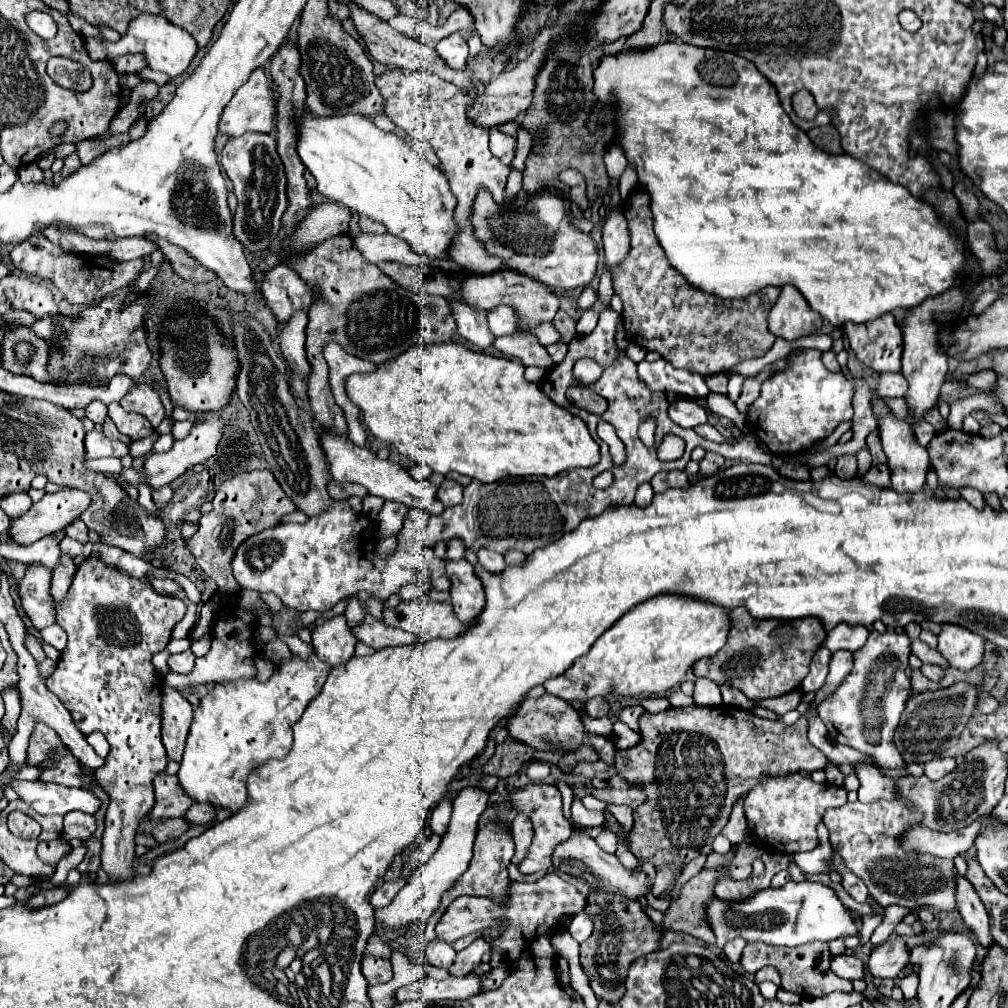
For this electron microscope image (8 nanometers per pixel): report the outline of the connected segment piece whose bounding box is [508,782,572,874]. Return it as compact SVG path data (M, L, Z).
M528 782L518 792L508 796L508 802L512 804L514 810L526 814L530 818L532 826L534 826L532 844L528 848L526 858L518 866L520 872L522 874L534 874L538 870L548 870L550 864L552 864L554 848L558 844L566 842L570 838L570 834L572 834L572 824L562 814L562 796L560 796L560 790L554 784L548 784L548 782Z

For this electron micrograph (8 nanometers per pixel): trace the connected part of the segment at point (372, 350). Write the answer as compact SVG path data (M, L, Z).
M346 234L322 242L312 252L290 256L286 264L320 292L318 300L308 312L306 358L312 366L308 378L310 408L314 420L318 420L322 428L348 432L344 412L334 402L334 396L330 392L328 364L322 356L322 348L330 340L342 344L346 352L354 352L354 356L358 358L374 364L384 364L412 346L450 342L456 334L456 320L446 298L422 296L400 288L384 272L380 272L378 266L368 264L354 246L352 238Z

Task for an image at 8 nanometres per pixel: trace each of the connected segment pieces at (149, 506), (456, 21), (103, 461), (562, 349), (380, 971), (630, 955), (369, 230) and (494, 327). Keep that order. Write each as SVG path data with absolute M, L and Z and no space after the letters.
M142 484L142 488L140 488L140 506L144 506L150 514L158 514L158 506L152 502L152 496L150 496L150 492L152 492L152 488L148 486L148 484Z
M458 8L456 12L453 12L446 24L444 24L444 30L446 30L446 36L456 32L456 30L464 30L464 32L470 32L472 30L472 16L466 8Z
M98 458L98 460L86 460L86 468L94 470L94 472L102 472L102 474L110 474L116 476L122 472L120 460L118 458Z
M556 342L556 344L548 346L548 354L554 360L554 364L560 364L562 358L566 356L566 352L568 352L568 344L564 344L564 342Z
M364 956L362 958L362 974L364 974L368 986L376 986L376 984L388 982L392 978L392 964L390 964L390 960Z
M590 894L584 912L594 920L594 934L592 938L596 948L596 960L600 960L598 966L586 966L584 972L590 978L590 988L594 994L608 1002L618 1004L618 1000L624 996L624 980L628 966L644 954L660 950L660 928L644 914L642 906L638 902L626 900L622 896L608 896L608 894Z
M360 216L358 226L360 226L360 232L364 232L364 234L384 234L386 232L386 228L382 224L370 220L368 216Z
M498 306L488 314L488 328L494 336L510 336L514 332L524 330L518 324L518 316L510 306Z

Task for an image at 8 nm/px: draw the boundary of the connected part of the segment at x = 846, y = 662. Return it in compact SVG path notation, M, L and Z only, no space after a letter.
M846 650L834 652L832 662L830 662L830 672L828 672L828 678L826 678L826 684L816 692L816 702L814 704L820 704L830 692L834 692L838 688L838 684L846 678L846 674L850 674L852 662L854 662L852 652L846 652Z

